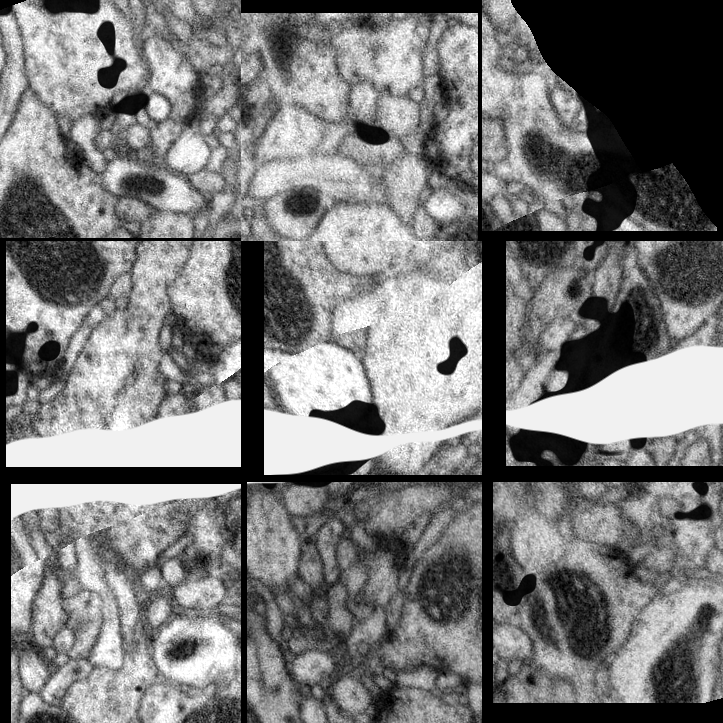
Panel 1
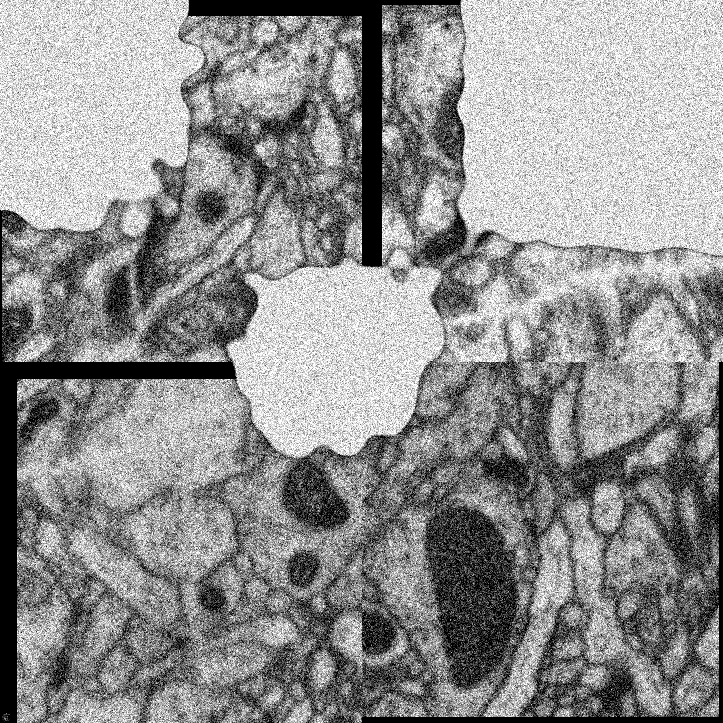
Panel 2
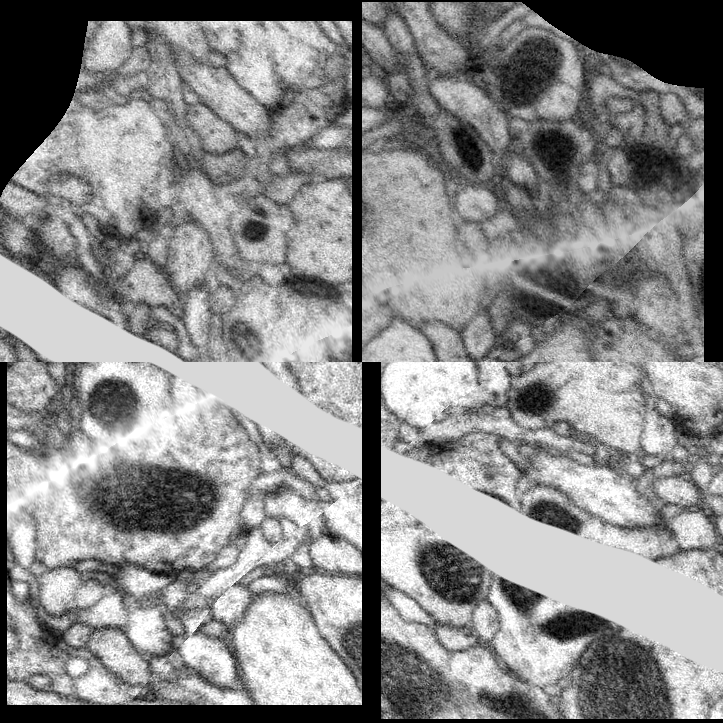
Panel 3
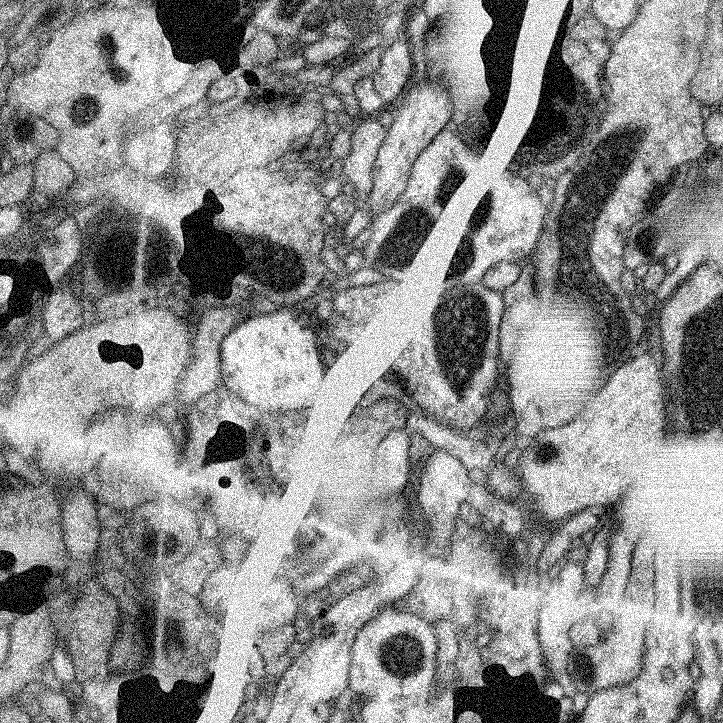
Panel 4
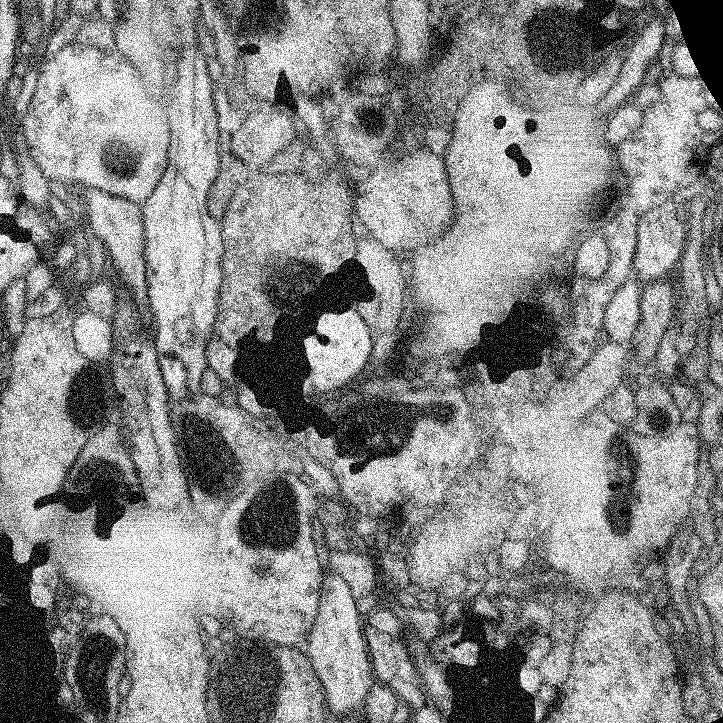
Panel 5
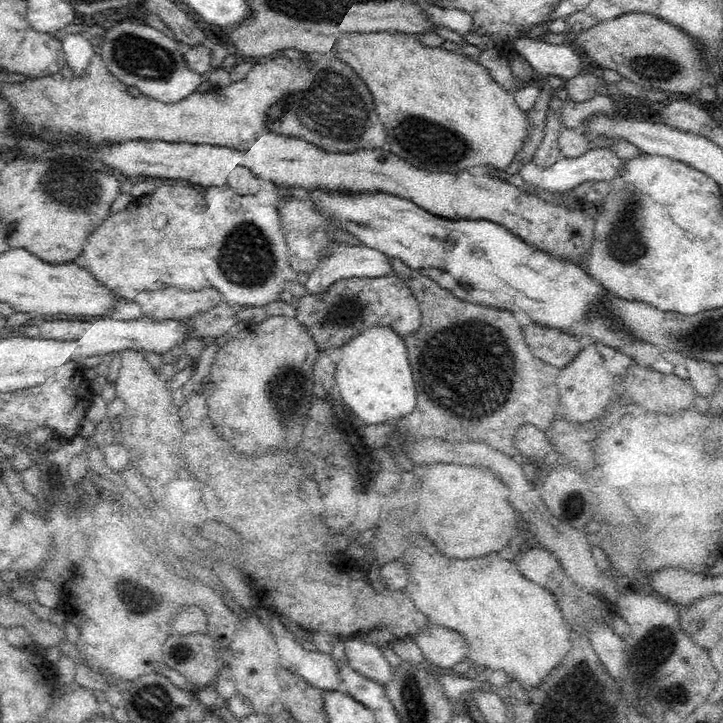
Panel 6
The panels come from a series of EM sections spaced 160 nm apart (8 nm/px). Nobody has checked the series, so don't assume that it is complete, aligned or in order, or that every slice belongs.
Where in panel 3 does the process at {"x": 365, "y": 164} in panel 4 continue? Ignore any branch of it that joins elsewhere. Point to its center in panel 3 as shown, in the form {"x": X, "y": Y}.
{"x": 678, "y": 490}

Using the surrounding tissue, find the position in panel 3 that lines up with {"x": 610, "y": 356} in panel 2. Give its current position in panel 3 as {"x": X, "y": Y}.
{"x": 351, "y": 666}

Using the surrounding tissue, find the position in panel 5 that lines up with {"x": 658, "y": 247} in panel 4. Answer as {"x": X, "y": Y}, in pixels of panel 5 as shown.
{"x": 85, "y": 639}

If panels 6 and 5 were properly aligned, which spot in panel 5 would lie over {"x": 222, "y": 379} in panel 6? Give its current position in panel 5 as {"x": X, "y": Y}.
{"x": 393, "y": 489}

